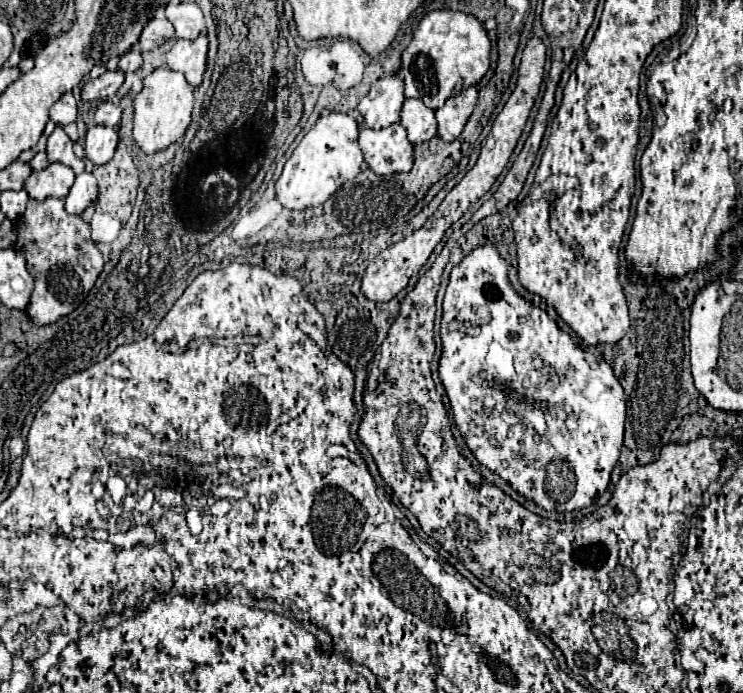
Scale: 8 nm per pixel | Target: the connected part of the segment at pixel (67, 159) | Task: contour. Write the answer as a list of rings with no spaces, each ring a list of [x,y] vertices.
[[[56,126],[54,132],[48,136],[46,152],[48,152],[50,162],[62,162],[62,164],[70,166],[74,170],[75,175],[79,175],[85,170],[83,161],[74,156],[72,140],[68,138],[68,134],[64,132],[62,126]]]

